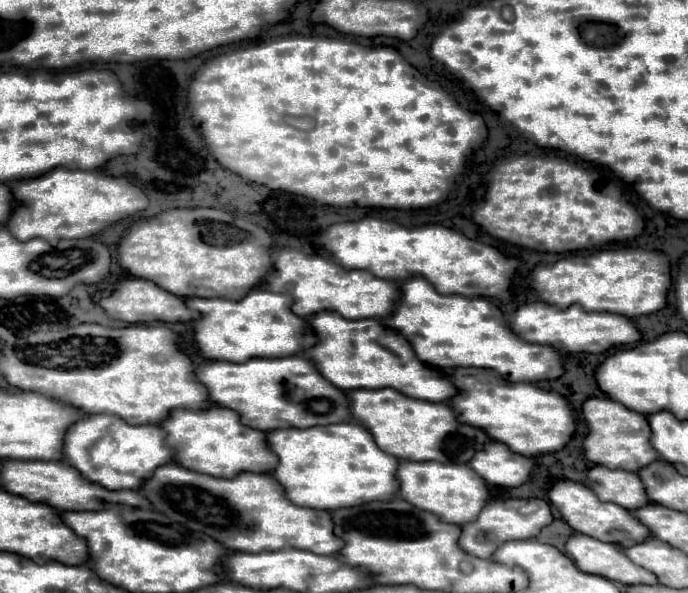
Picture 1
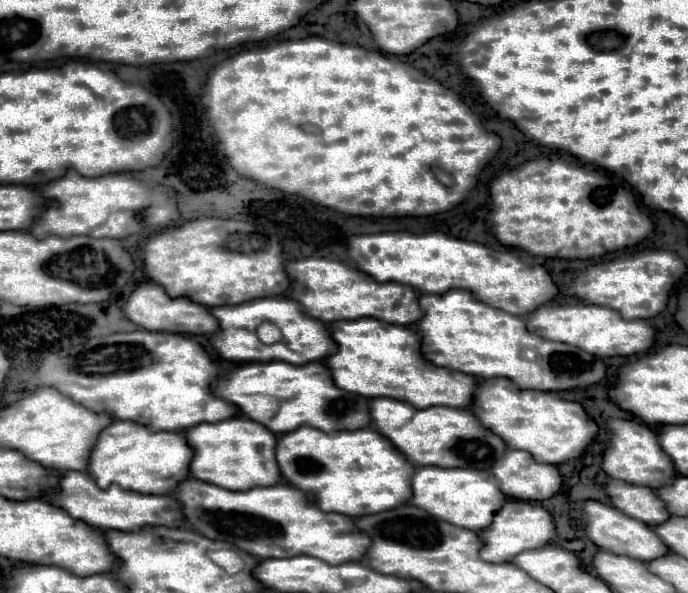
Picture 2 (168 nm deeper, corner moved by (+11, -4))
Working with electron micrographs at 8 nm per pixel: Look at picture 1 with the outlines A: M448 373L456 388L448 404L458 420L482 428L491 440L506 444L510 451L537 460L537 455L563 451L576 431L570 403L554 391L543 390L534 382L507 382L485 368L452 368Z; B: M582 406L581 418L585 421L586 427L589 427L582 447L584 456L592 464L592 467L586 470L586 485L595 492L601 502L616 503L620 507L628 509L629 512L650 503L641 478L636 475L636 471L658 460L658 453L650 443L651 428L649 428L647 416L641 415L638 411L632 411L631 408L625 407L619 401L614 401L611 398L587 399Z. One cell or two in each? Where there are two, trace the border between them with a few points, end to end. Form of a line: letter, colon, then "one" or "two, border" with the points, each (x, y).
A: one
B: two, border (592, 465), (594, 463), (602, 464), (611, 468), (635, 472)

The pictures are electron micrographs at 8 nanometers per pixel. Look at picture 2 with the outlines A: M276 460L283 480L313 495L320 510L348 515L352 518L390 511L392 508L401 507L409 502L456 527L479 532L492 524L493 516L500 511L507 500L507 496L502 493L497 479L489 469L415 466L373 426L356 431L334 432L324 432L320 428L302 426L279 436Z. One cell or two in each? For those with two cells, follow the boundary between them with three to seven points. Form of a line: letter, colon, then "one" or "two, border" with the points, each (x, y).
A: two, border (417, 466), (411, 477), (411, 496), (409, 501)

